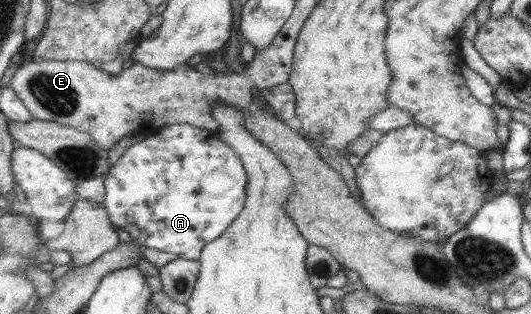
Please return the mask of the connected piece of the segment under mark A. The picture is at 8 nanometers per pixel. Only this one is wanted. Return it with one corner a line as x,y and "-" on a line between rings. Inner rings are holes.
161,123
143,141
128,147
109,170
105,187
105,206
111,221
140,245
162,252
186,254
192,248
204,248
218,240
234,224
247,201
249,178
243,159
216,131

